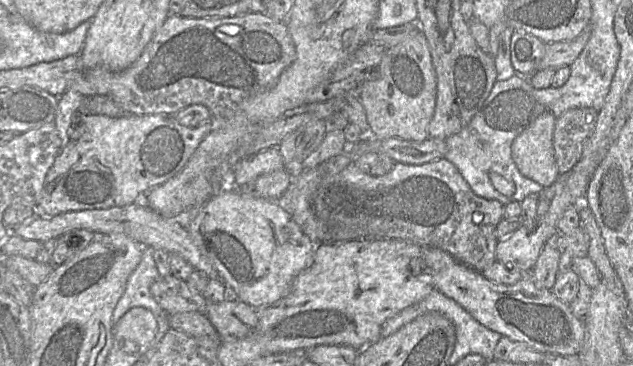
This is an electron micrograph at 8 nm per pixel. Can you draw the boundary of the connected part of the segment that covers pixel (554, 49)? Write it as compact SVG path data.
M590 26L571 41L562 41L546 44L544 56L538 64L537 70L553 69L570 65L579 56L590 38Z

